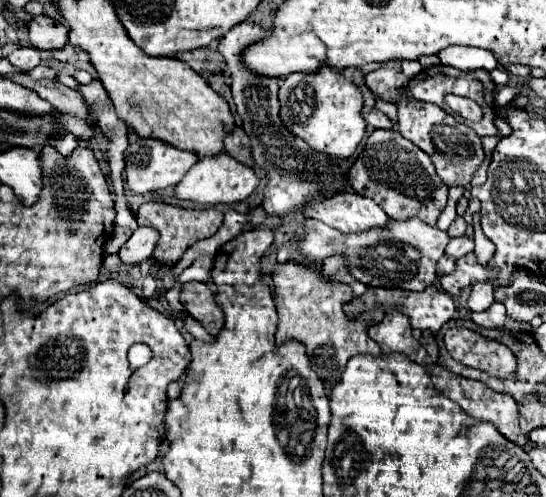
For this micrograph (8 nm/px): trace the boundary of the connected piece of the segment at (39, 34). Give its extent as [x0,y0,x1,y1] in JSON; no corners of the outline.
[28,16,68,50]

